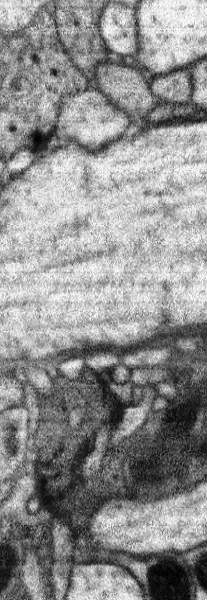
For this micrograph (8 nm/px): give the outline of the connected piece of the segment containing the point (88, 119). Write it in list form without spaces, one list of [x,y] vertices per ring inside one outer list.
[[[98,88],[70,93],[64,97],[56,135],[67,140],[76,139],[90,150],[102,150],[114,141],[119,141],[132,124],[132,113],[120,108]]]

